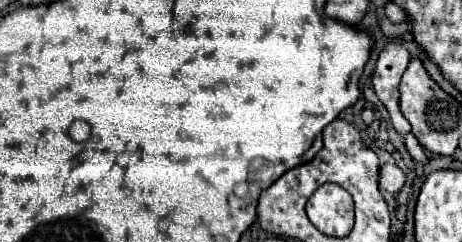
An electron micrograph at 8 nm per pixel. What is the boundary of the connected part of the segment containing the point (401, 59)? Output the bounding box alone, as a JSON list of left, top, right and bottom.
[372,44,411,138]

